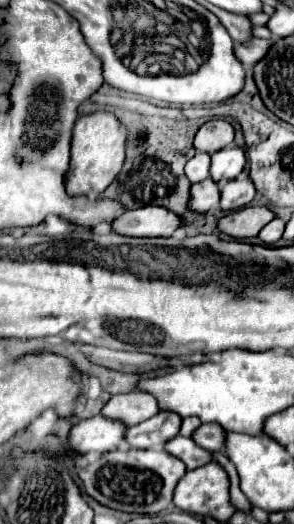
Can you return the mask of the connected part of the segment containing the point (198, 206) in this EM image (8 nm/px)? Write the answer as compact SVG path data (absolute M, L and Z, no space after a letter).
M211 178L197 182L191 186L191 198L189 198L189 208L195 212L209 212L219 204L219 186Z

